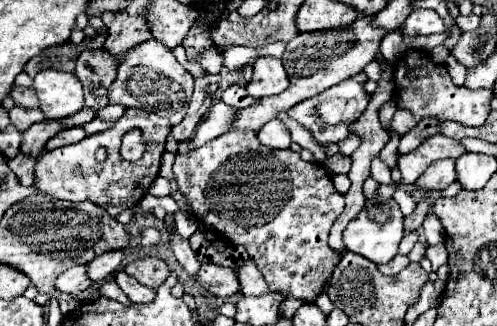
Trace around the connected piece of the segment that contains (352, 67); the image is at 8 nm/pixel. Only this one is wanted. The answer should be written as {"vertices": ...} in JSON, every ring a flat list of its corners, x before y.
{"vertices":[[358,17,350,27,300,33,296,39,292,39,286,45,286,51,282,55,282,61,284,61,284,67,286,67,286,73,290,79,290,87,276,97,264,97,264,99,258,99,250,107,236,109,230,129,260,131,260,127,264,123,268,123,270,119,276,119,276,115,280,111,288,111,296,103,310,99,310,97,322,93,324,89,360,73,376,57,378,45,386,33,388,31,376,31,376,27,370,25,370,17]]}

